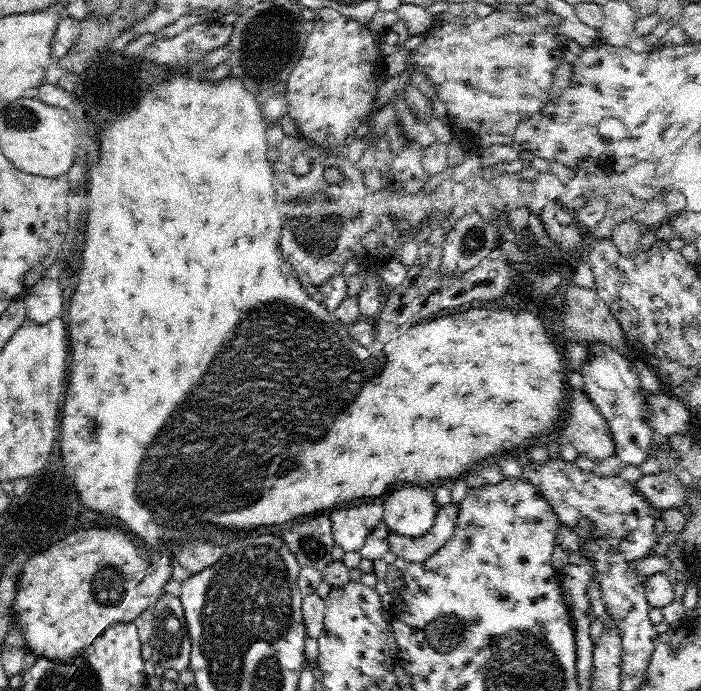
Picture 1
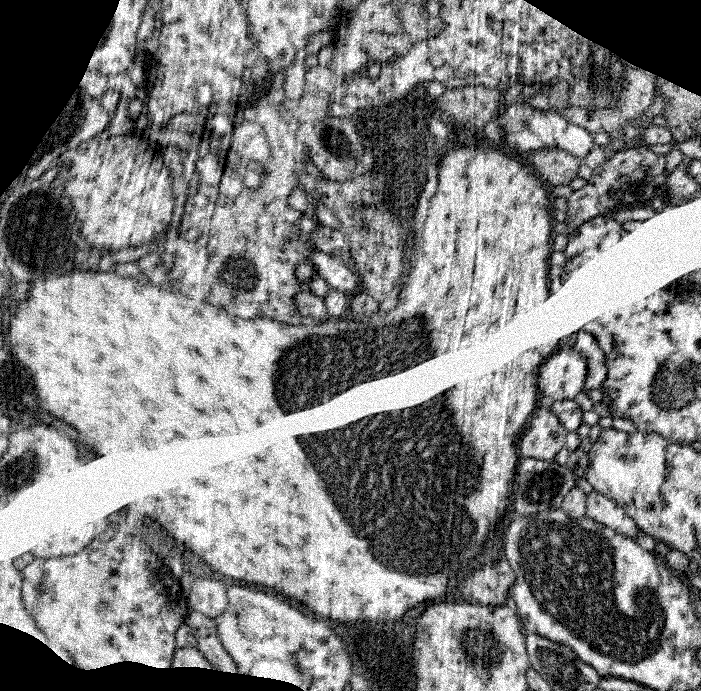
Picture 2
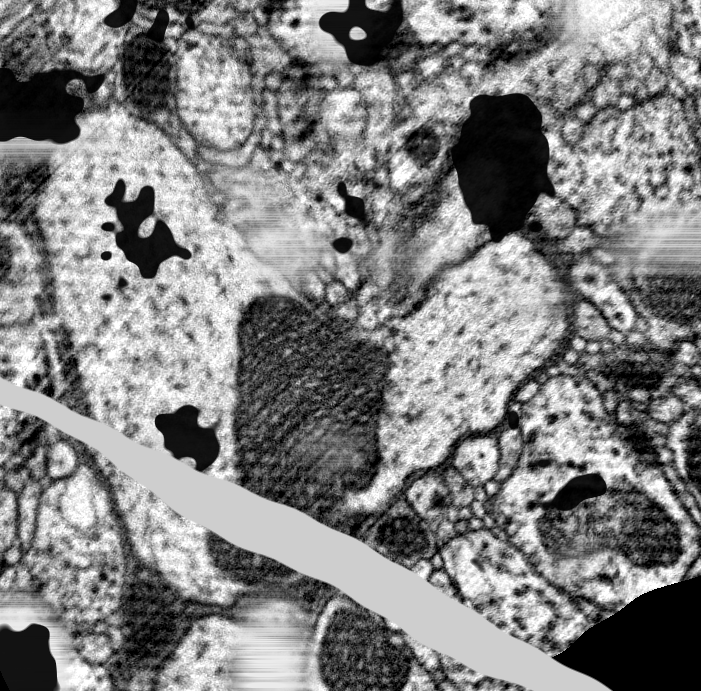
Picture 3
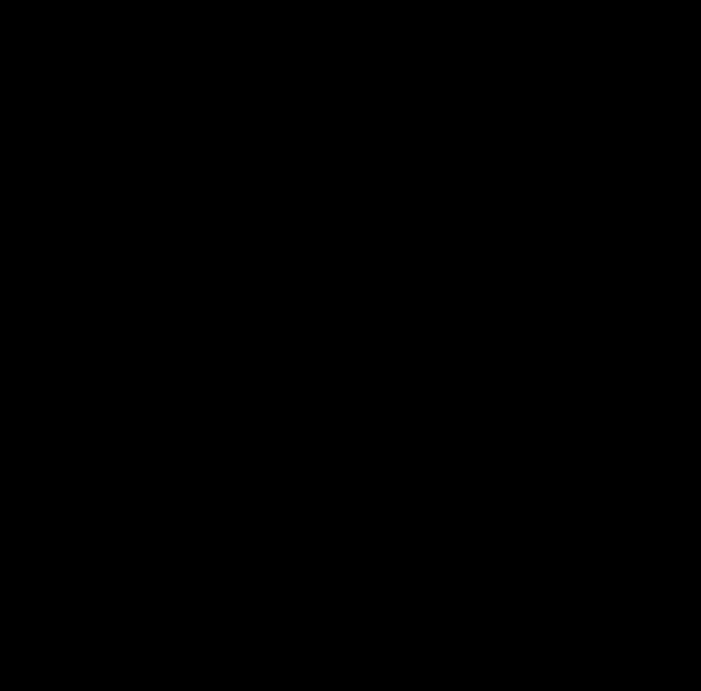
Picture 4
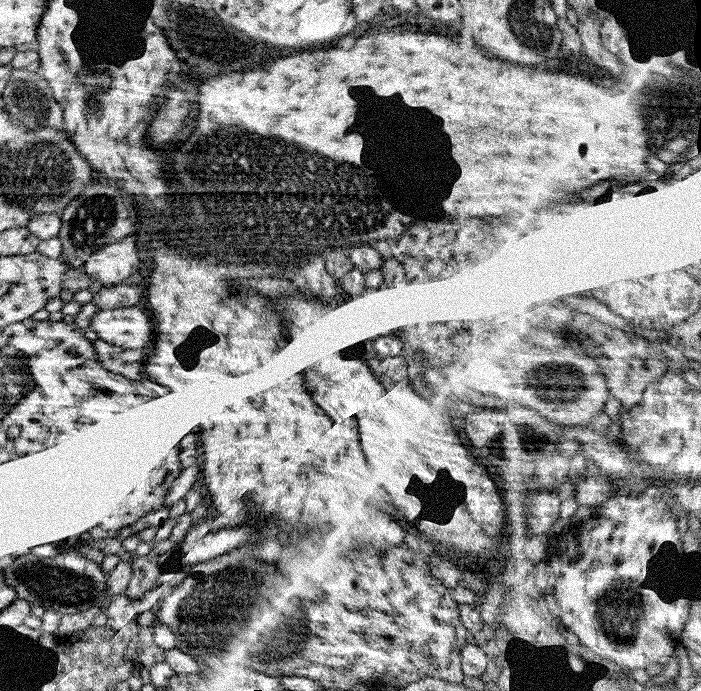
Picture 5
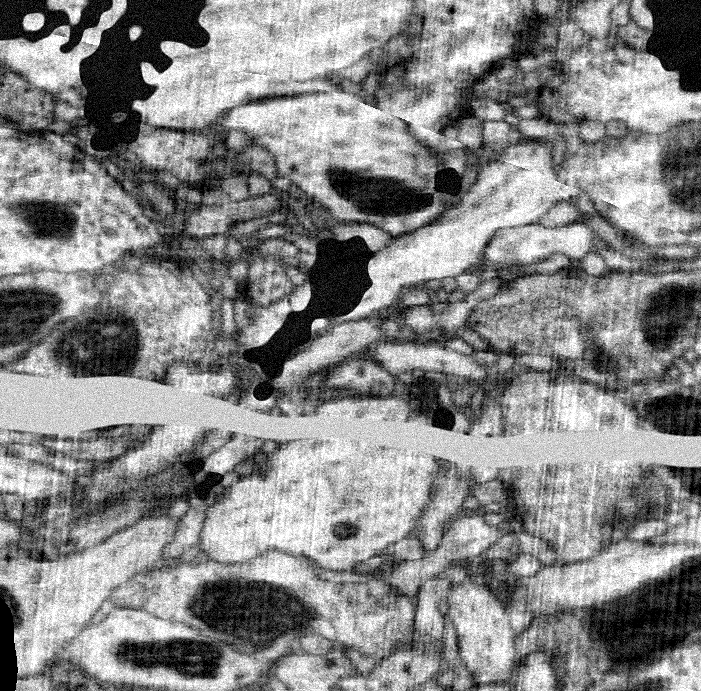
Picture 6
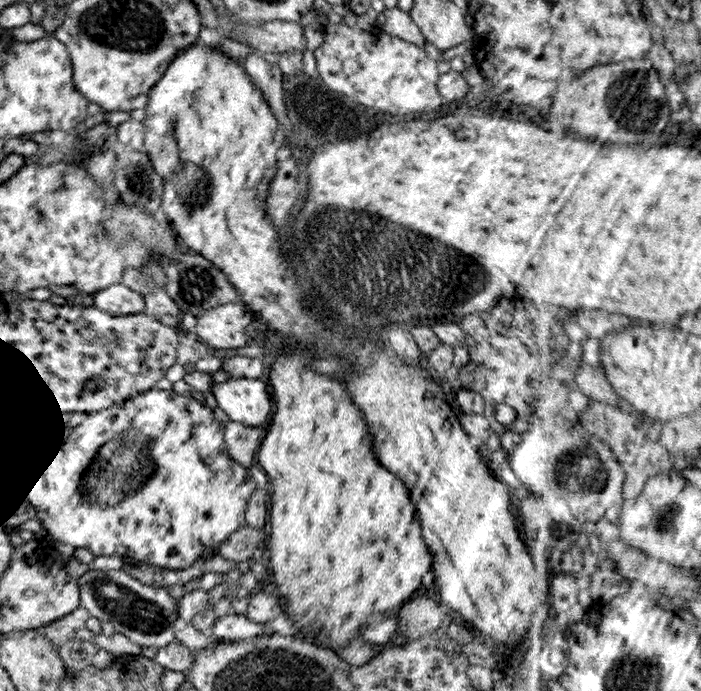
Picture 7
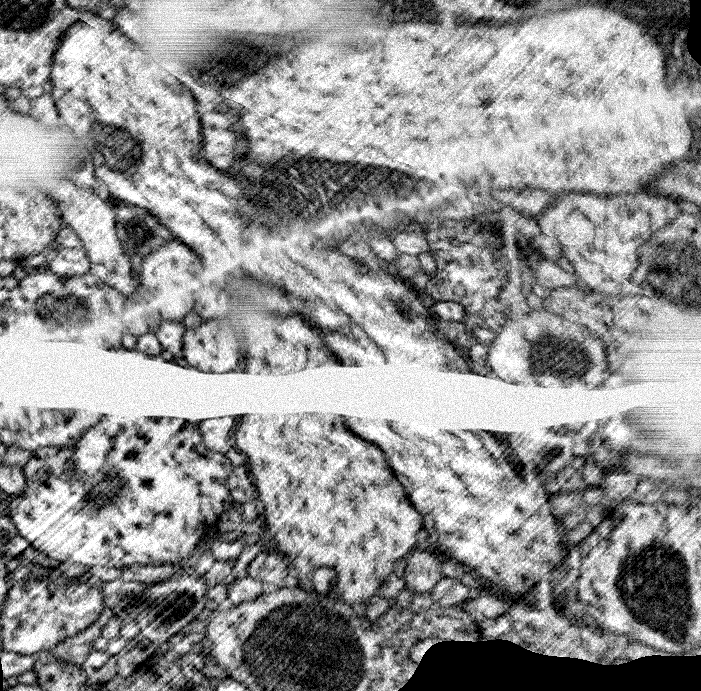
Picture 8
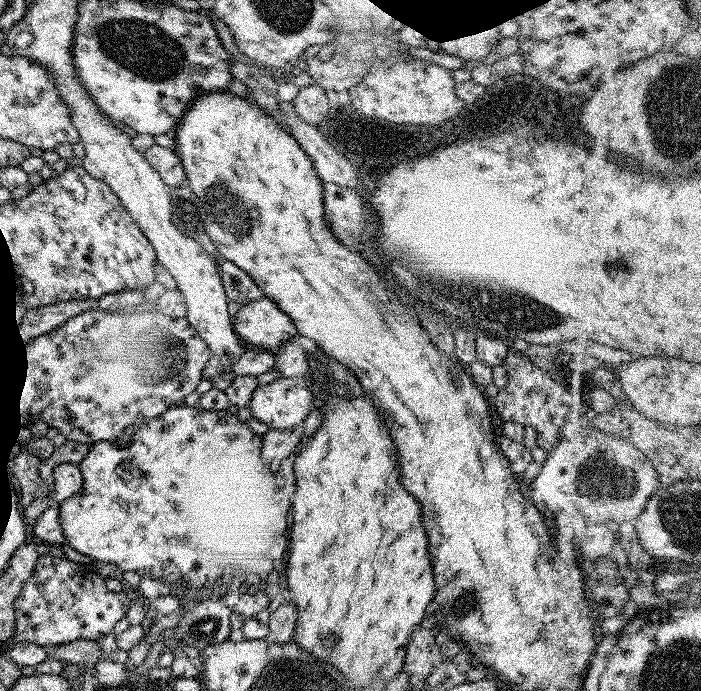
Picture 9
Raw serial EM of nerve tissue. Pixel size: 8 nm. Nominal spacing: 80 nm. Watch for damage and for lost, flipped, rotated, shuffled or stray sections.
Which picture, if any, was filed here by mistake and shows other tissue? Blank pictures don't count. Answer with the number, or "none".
6

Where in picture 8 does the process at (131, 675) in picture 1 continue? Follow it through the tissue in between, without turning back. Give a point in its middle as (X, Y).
(8, 9)

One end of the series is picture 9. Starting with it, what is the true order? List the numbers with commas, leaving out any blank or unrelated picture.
9, 8, 7, 5, 3, 2, 1

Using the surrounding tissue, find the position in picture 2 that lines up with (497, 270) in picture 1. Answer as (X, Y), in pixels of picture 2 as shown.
(393, 176)

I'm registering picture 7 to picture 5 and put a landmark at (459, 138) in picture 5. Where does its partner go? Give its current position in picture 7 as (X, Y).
(539, 222)

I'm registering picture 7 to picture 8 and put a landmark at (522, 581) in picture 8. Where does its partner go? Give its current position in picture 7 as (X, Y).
(516, 655)

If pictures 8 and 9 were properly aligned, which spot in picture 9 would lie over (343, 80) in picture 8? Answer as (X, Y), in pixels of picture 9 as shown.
(484, 182)

